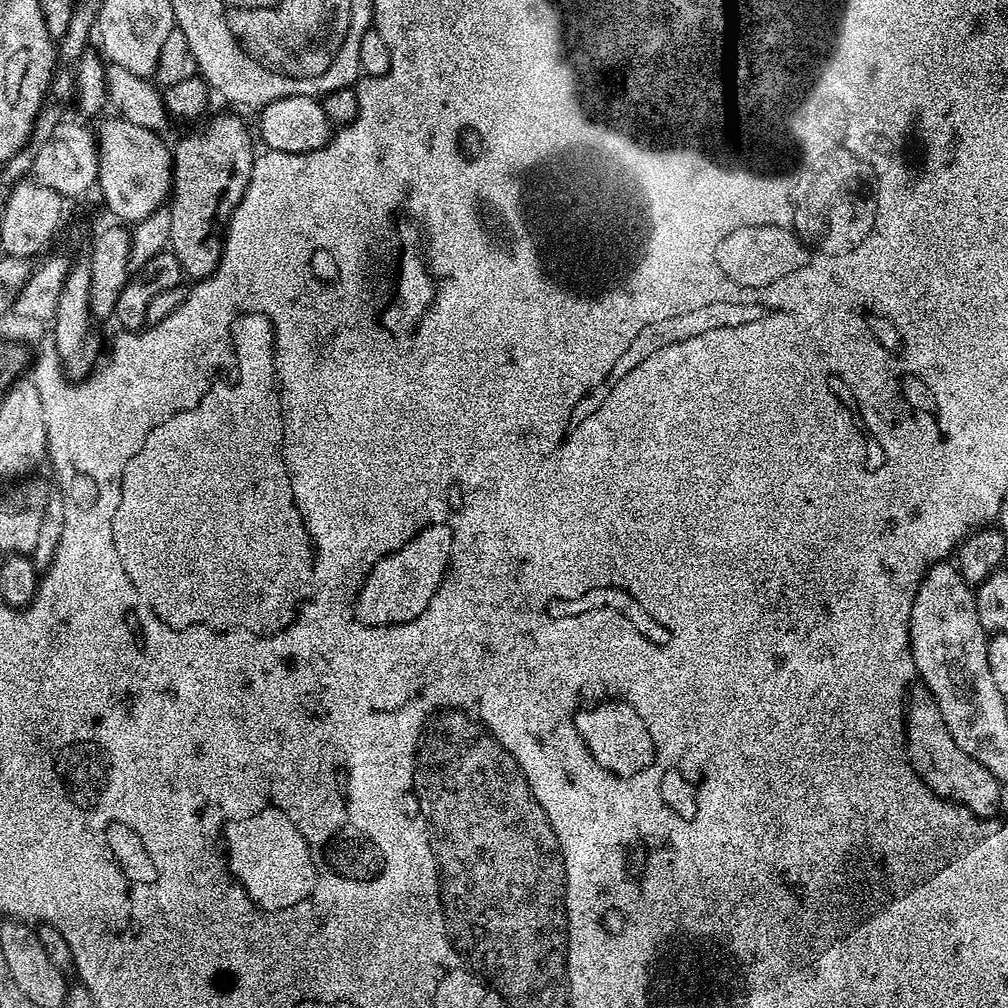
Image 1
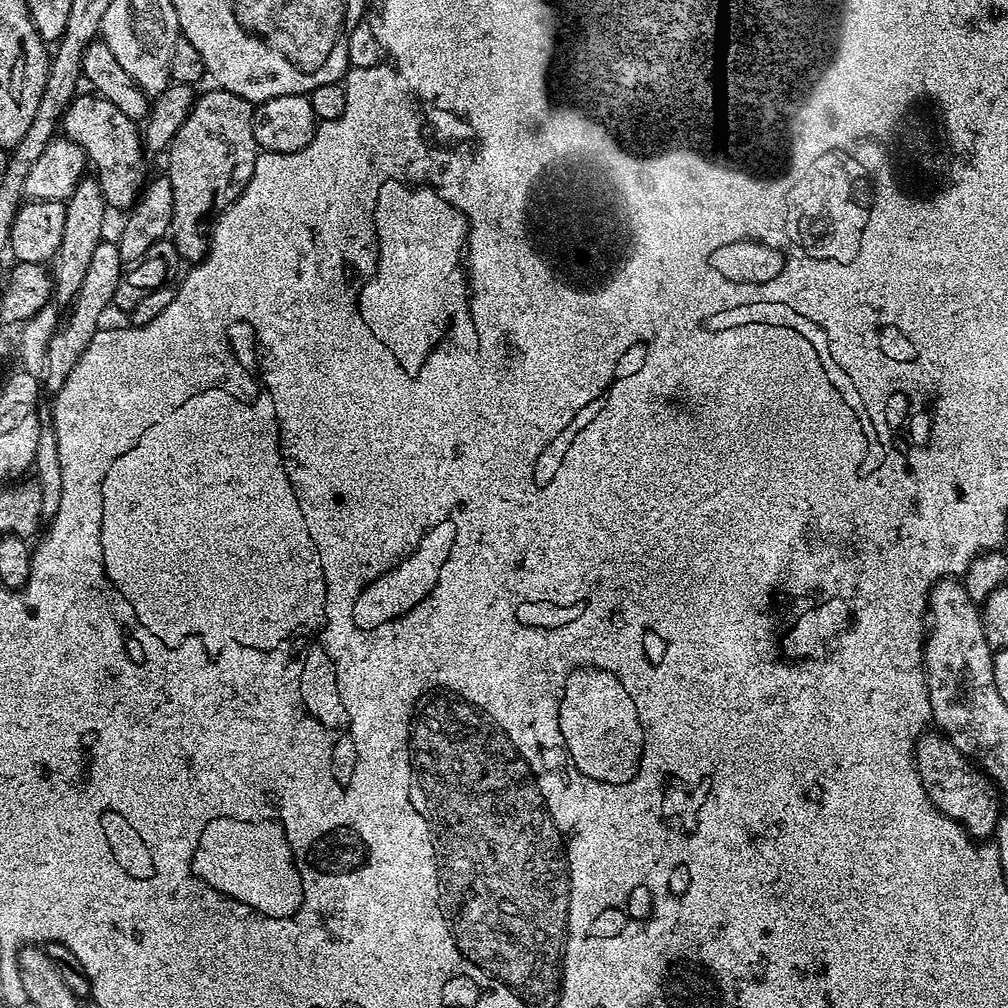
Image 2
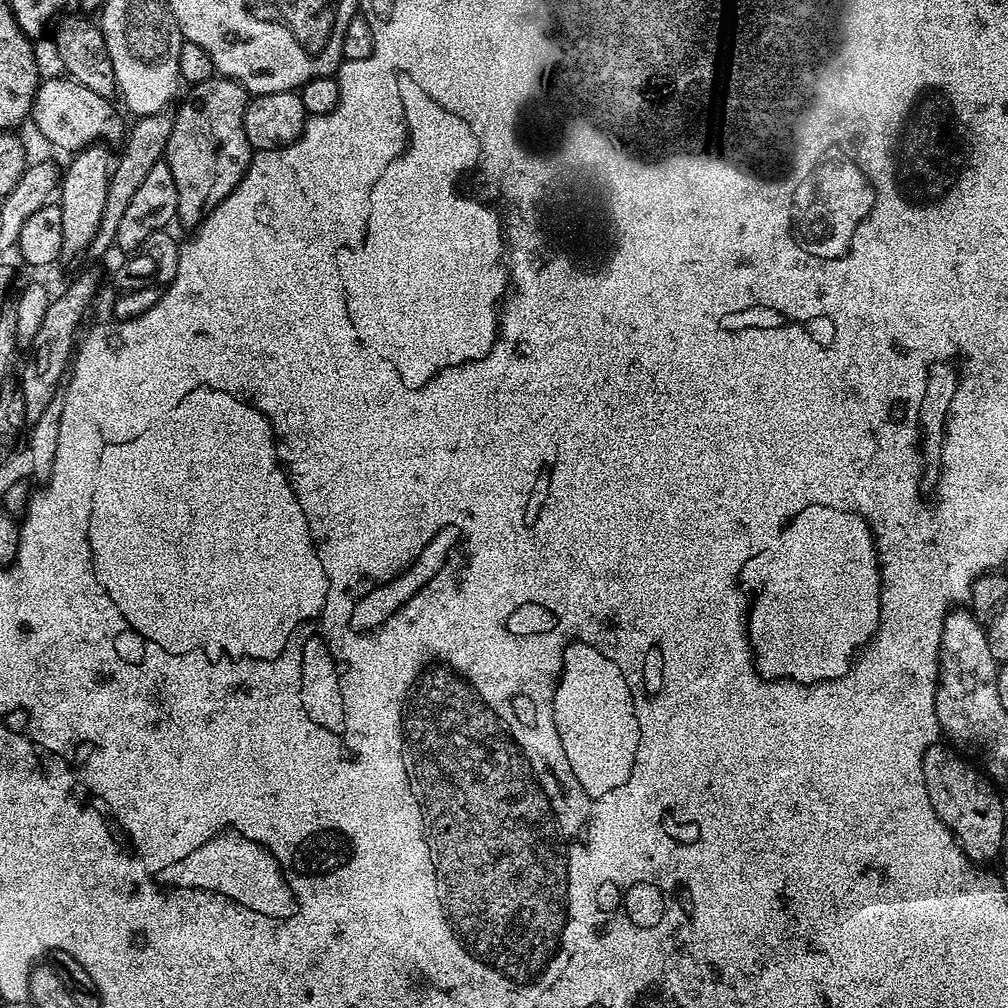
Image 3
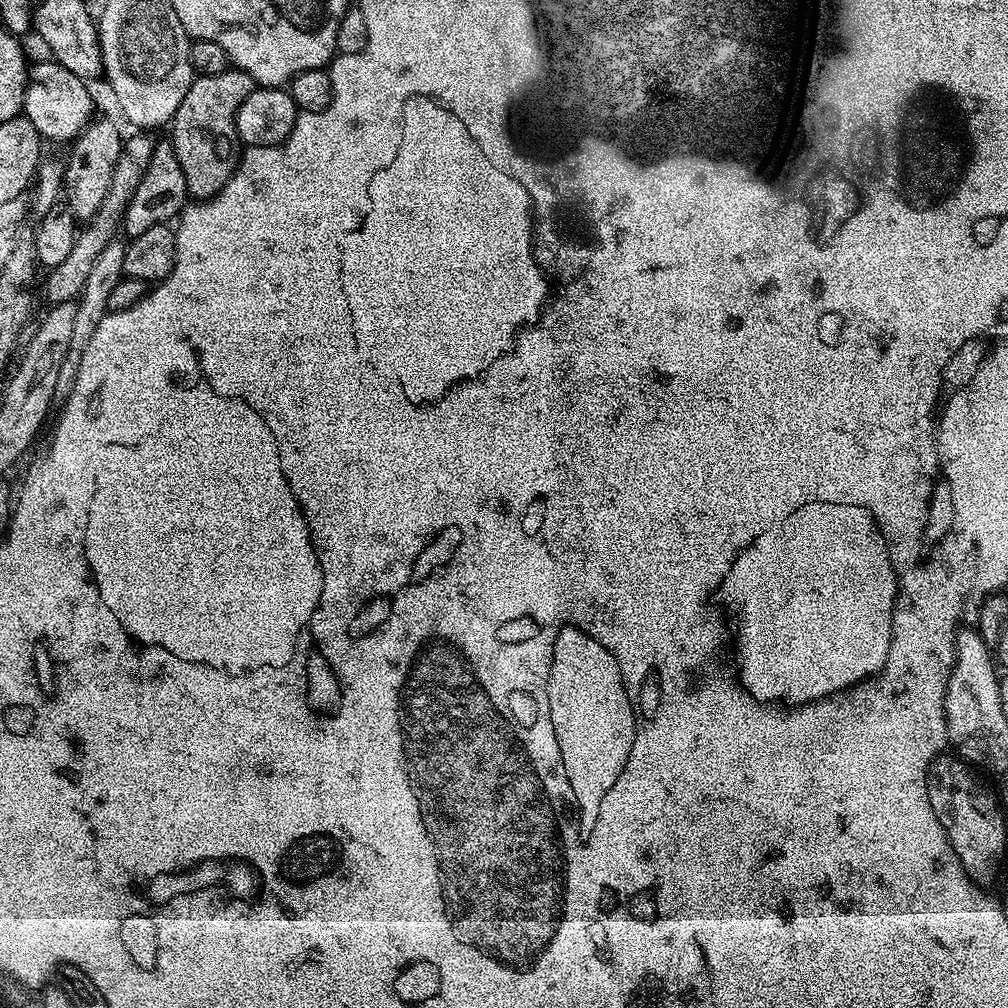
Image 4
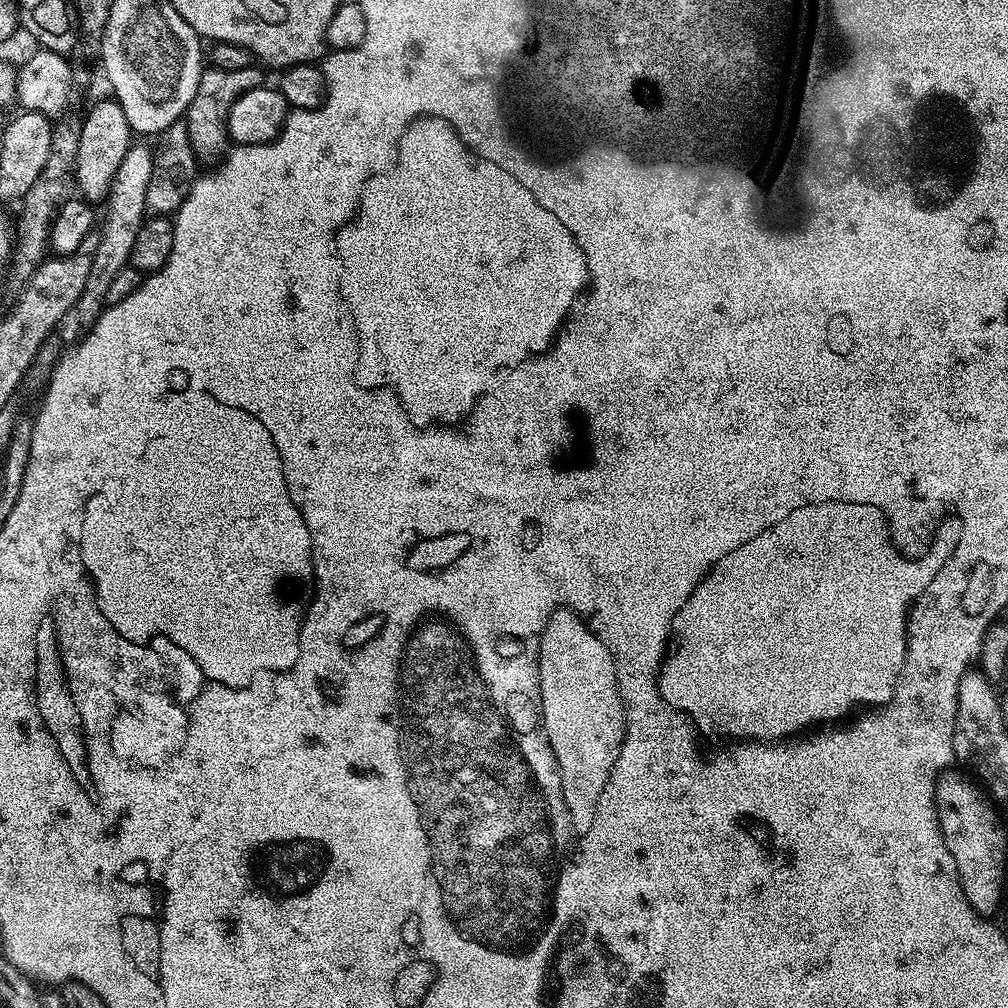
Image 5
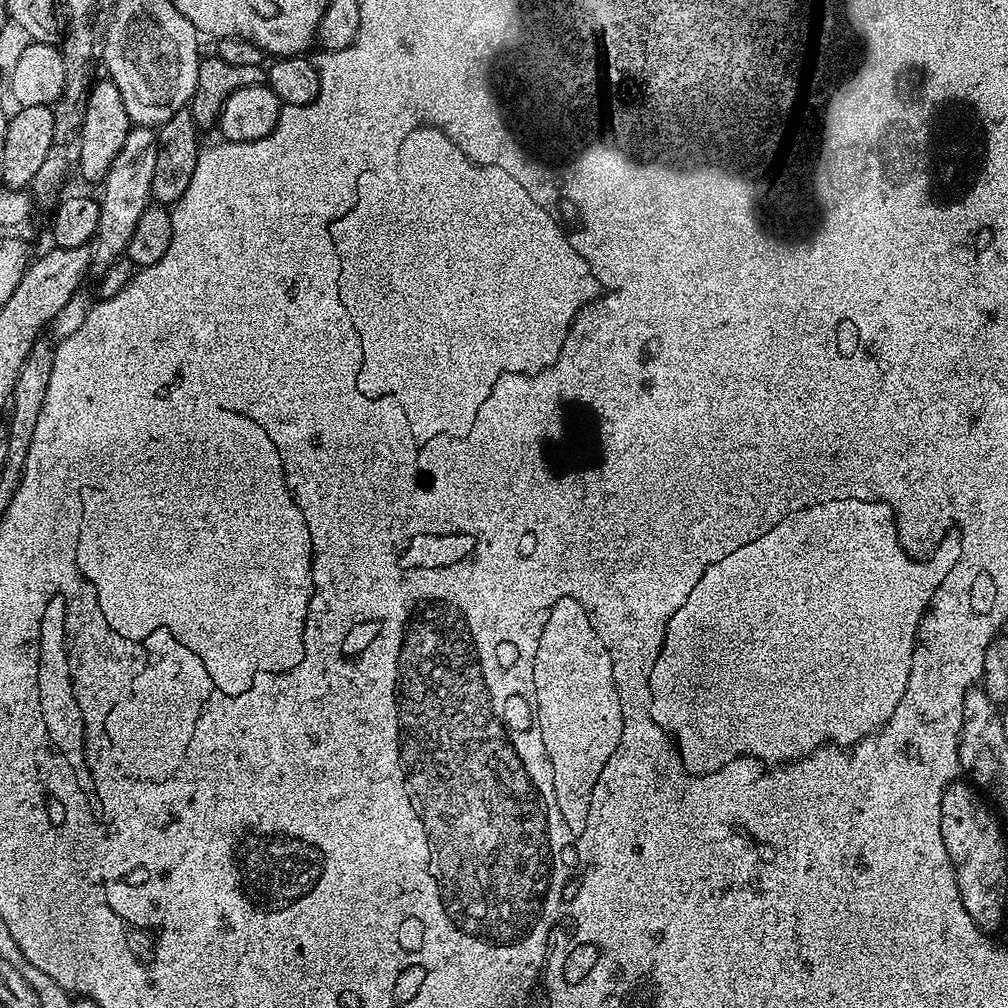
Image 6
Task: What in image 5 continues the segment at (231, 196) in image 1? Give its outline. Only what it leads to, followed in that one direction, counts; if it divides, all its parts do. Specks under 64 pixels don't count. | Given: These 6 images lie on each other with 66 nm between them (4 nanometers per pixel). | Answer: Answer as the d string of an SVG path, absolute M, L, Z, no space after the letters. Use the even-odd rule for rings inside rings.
M208 66L201 71L198 90L186 113L190 146L197 161L204 162L204 160L216 159L219 161L229 151L228 112L243 92L259 88L265 83L263 71L265 72L265 69L260 66L243 68L242 70L218 70Z

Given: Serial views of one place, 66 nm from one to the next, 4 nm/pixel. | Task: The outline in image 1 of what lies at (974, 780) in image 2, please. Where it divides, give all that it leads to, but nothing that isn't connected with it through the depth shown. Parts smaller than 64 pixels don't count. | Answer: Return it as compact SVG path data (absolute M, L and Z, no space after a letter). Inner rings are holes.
M923 686L911 689L906 700L906 755L908 763L920 775L929 790L943 797L944 800L953 800L971 810L977 818L992 818L1000 808L1000 781L990 774L946 730L946 722L942 722L942 714L934 702L934 698Z

